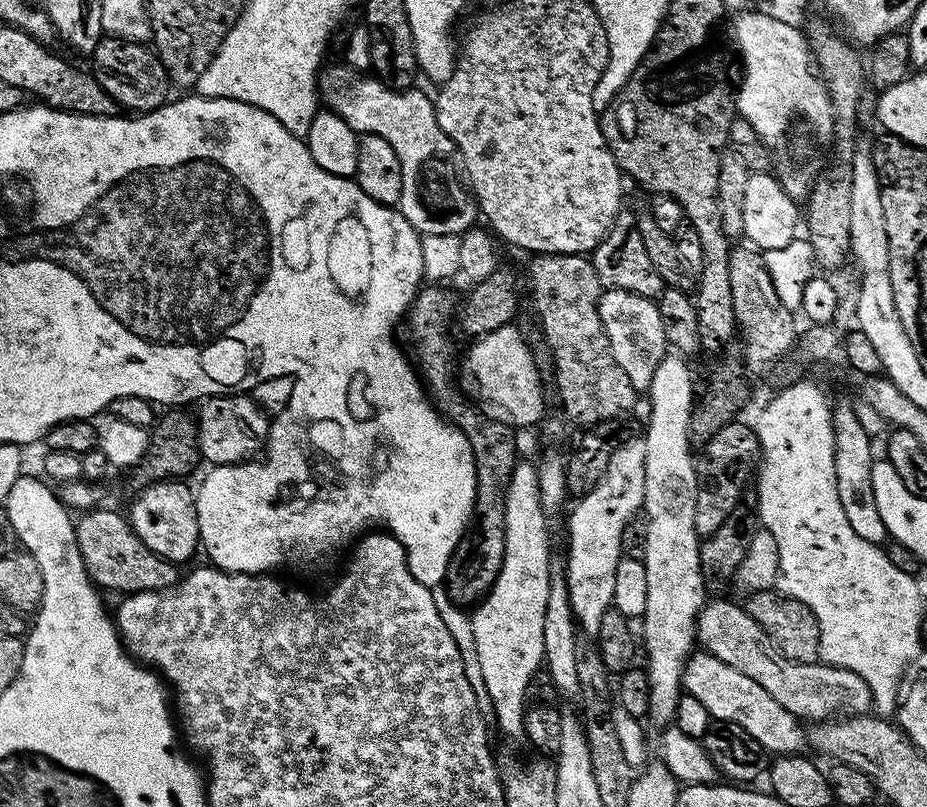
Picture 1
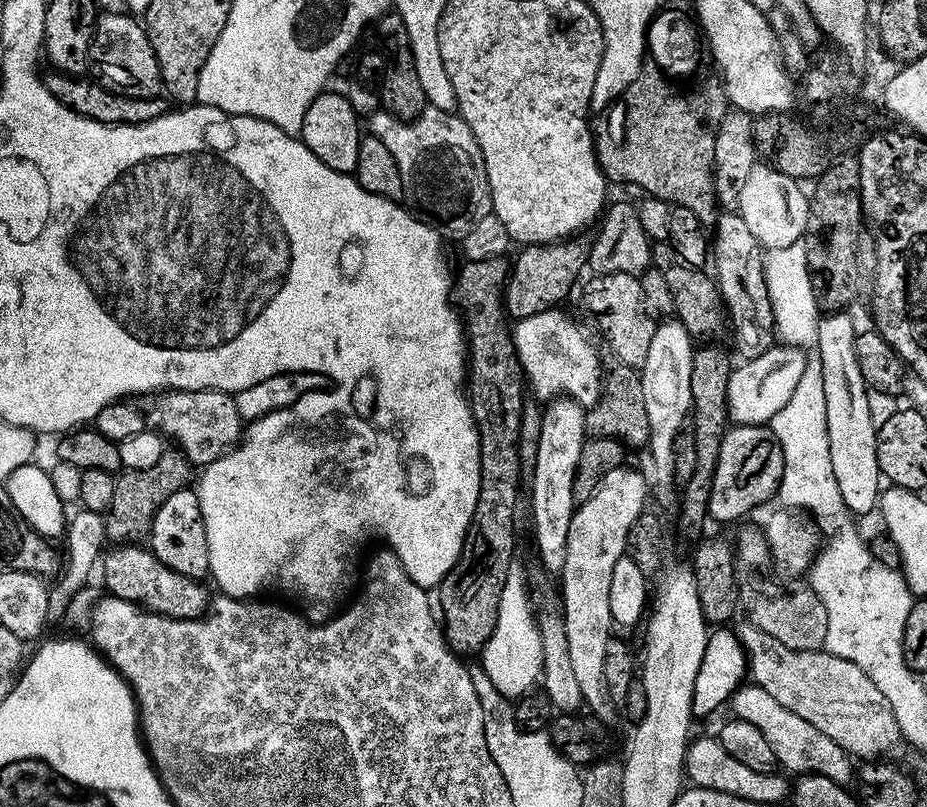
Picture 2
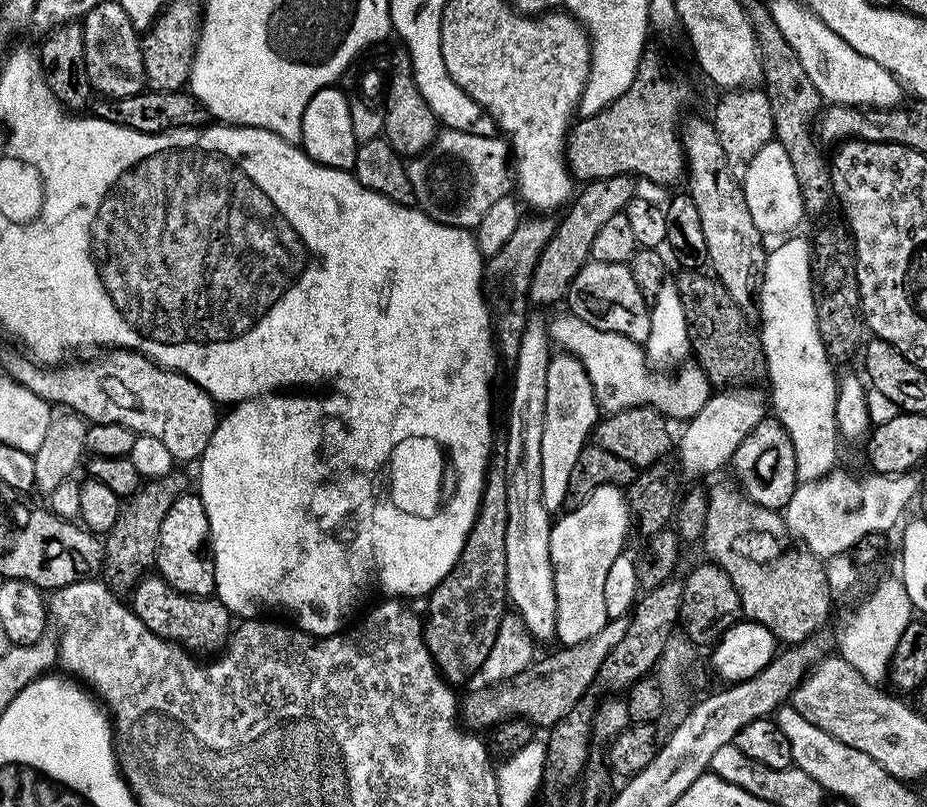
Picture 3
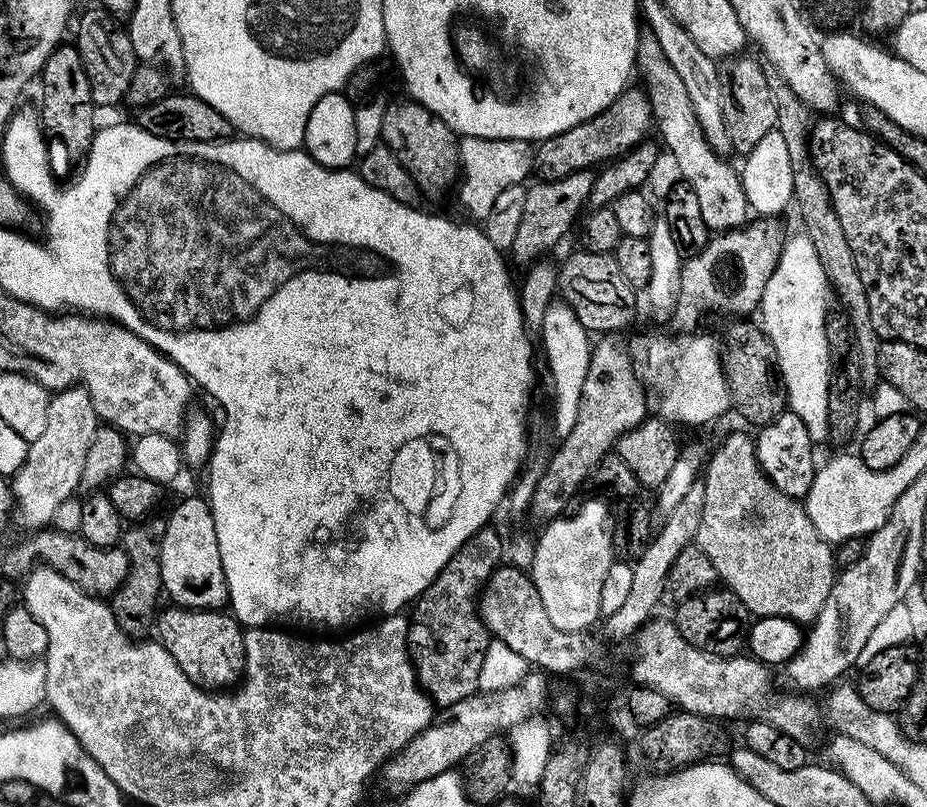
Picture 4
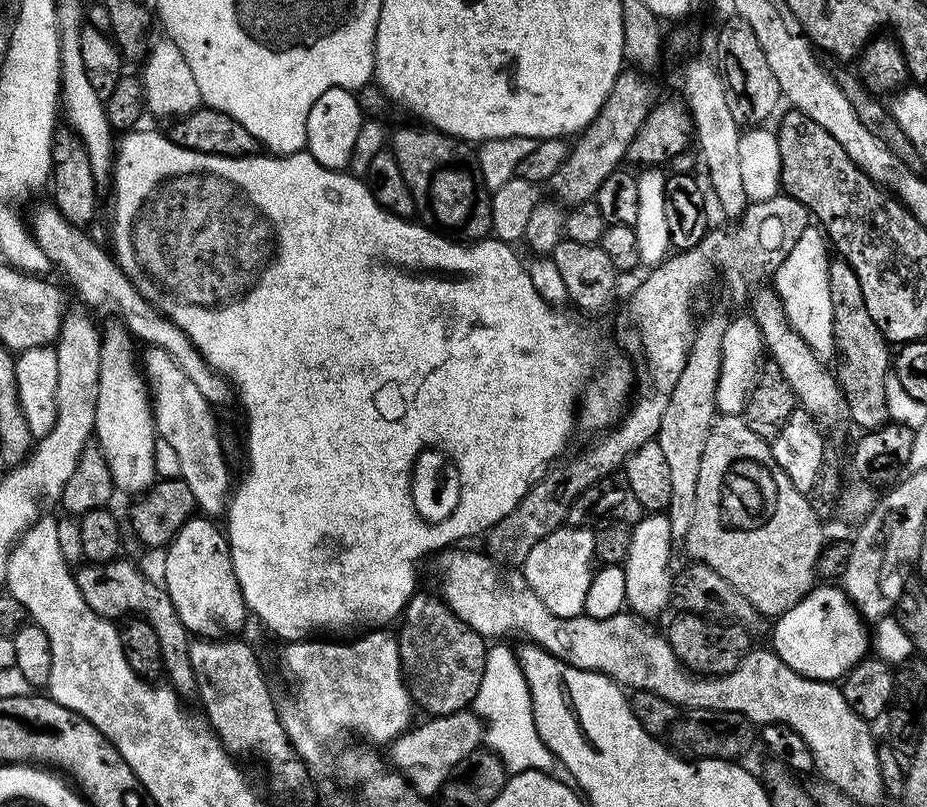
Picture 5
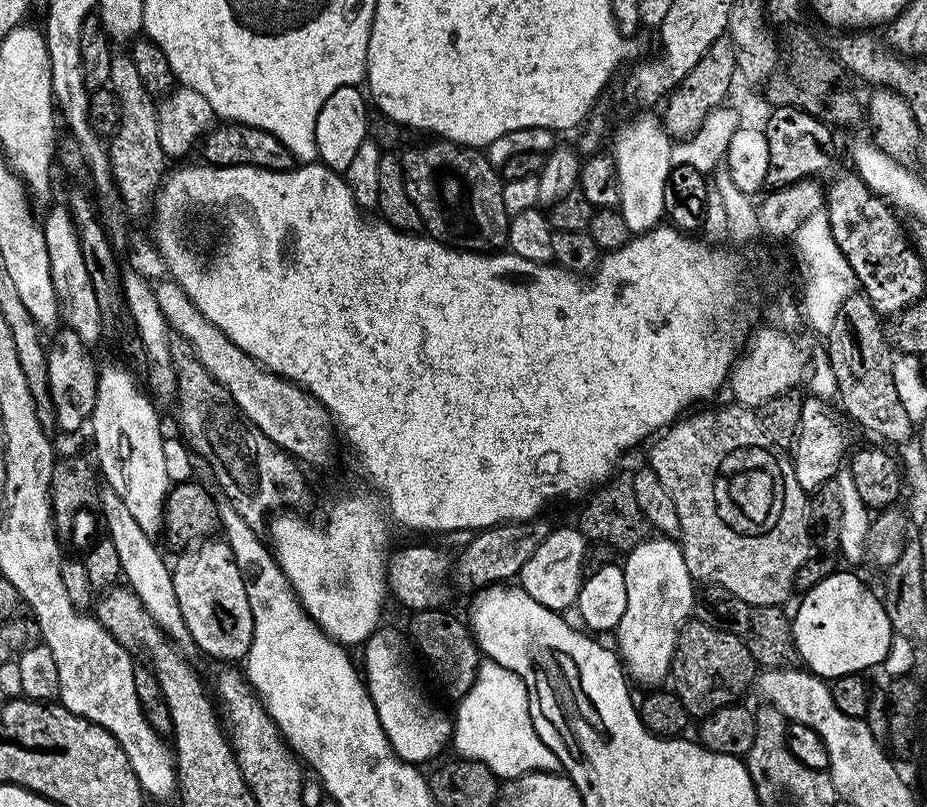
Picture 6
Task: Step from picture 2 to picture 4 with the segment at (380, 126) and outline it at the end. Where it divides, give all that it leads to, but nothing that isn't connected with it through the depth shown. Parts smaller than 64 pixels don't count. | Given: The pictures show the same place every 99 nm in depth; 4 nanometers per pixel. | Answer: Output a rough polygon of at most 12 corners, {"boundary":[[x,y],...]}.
{"boundary":[[460,140],[460,204],[483,222],[533,175],[527,140]]}

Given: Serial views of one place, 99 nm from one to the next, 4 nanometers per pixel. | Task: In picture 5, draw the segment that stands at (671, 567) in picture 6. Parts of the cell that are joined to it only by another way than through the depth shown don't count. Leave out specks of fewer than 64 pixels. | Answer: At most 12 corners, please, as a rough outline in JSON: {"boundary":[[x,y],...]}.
{"boundary":[[664,512],[631,525],[626,604],[652,618],[673,603]]}

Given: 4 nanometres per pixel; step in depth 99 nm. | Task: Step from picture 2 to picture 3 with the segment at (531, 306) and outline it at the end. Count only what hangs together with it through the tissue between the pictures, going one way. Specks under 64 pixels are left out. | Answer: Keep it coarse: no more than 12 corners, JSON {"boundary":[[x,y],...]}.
{"boundary":[[632,176],[590,180],[573,195],[528,287],[561,303],[598,229],[637,195]]}

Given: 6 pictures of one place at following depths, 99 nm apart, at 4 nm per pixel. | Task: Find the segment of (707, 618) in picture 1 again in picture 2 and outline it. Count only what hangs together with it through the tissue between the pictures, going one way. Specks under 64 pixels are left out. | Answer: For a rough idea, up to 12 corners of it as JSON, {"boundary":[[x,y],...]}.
{"boundary":[[734,631],[751,683],[872,762],[900,727],[854,662]]}

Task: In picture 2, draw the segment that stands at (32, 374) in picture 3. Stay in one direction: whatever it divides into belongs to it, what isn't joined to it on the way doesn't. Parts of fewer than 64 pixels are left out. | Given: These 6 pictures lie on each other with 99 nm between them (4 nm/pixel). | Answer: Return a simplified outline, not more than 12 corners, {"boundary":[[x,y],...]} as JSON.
{"boundary":[[168,390],[155,427],[193,466],[241,443],[229,393]]}

